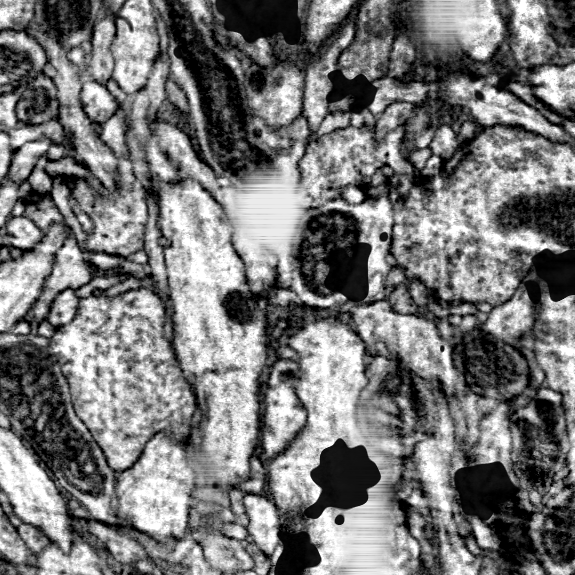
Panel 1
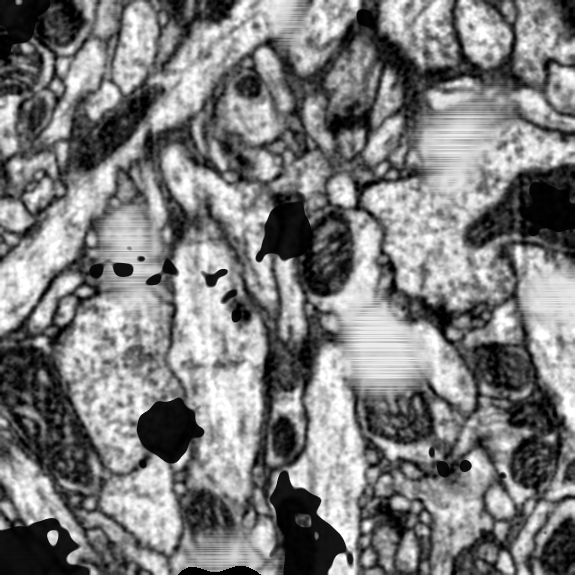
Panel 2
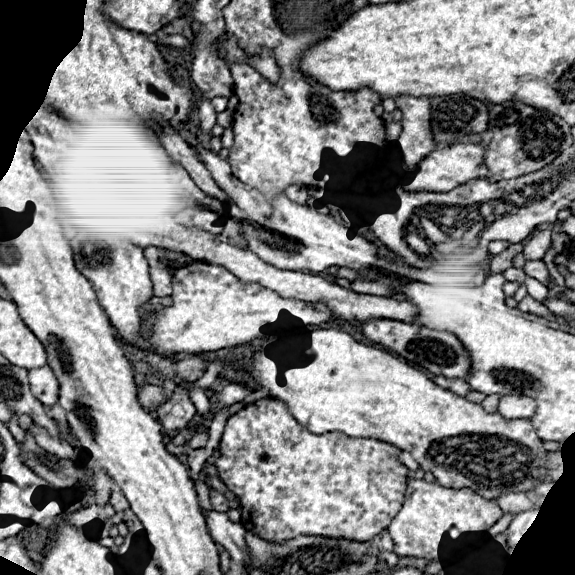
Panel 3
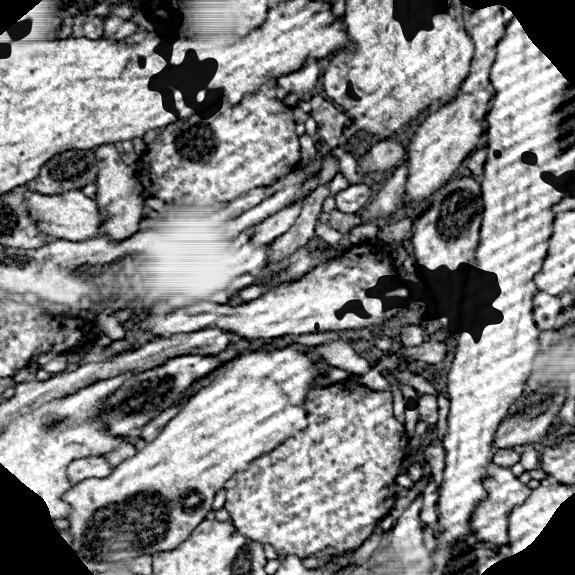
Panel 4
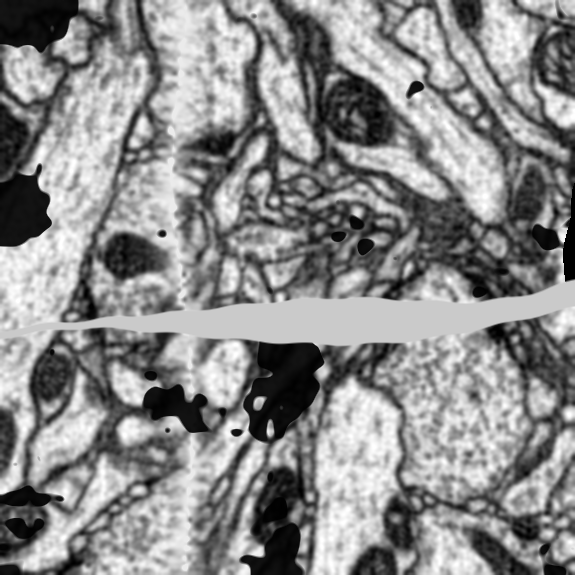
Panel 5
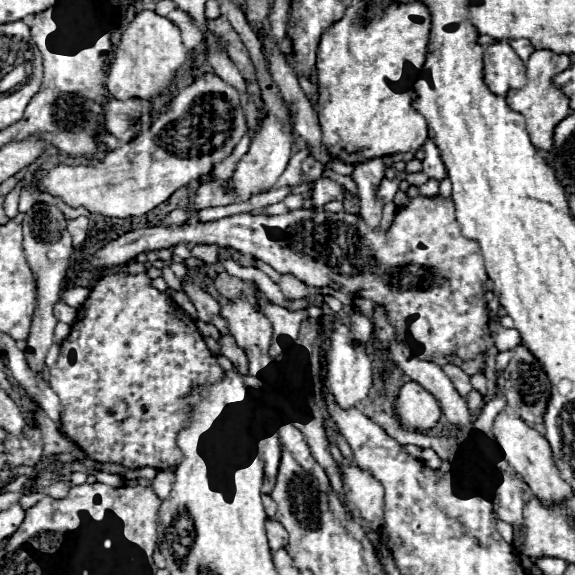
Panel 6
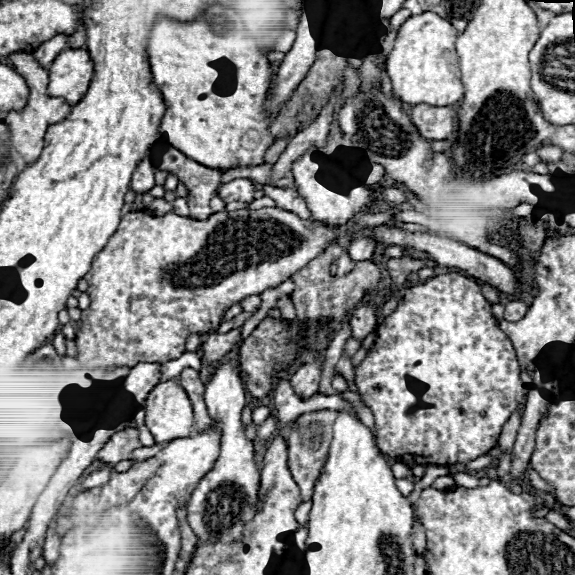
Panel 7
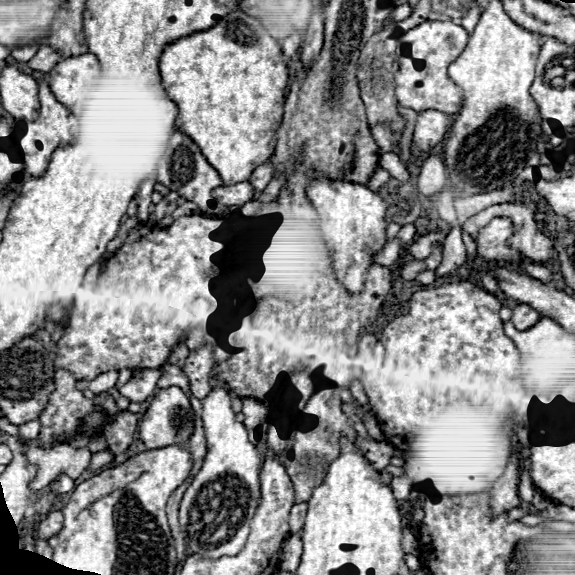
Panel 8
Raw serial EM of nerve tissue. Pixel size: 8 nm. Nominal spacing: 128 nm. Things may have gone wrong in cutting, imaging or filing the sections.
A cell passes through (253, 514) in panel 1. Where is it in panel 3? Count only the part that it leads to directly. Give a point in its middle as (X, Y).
(518, 406)

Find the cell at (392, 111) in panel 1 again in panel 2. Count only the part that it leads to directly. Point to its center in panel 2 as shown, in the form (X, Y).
(386, 138)

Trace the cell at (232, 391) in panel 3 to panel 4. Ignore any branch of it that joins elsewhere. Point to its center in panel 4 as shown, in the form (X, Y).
(341, 355)

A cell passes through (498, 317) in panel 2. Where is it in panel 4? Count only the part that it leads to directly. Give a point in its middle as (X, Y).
(119, 196)

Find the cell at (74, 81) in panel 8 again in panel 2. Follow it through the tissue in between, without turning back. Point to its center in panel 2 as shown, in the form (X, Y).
(487, 40)

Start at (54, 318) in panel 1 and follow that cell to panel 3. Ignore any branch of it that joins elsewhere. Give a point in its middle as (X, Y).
(220, 502)

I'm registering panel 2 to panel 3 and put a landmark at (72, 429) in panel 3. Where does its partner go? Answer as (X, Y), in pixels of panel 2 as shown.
(73, 145)

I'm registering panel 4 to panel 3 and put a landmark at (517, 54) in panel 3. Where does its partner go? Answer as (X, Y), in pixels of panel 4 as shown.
(0, 130)

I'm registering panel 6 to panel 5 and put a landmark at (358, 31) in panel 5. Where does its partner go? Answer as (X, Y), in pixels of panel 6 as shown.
(214, 39)

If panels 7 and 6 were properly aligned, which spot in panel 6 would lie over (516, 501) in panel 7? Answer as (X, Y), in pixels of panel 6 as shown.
(58, 501)

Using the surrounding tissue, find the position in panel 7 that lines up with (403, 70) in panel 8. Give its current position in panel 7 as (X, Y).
(397, 69)

